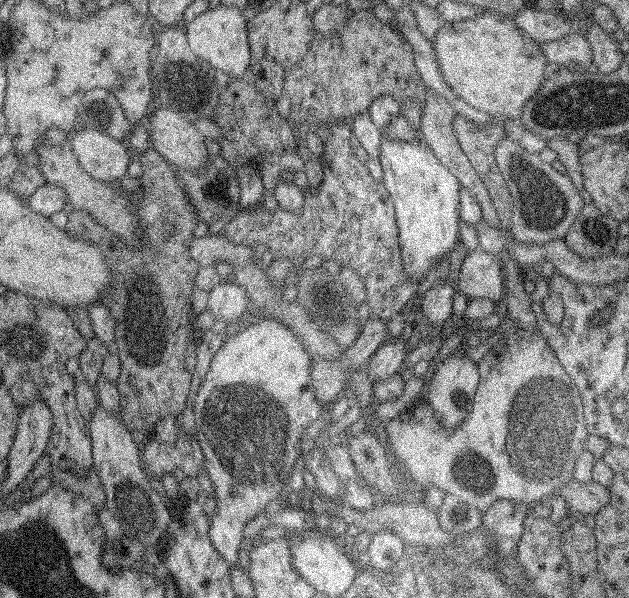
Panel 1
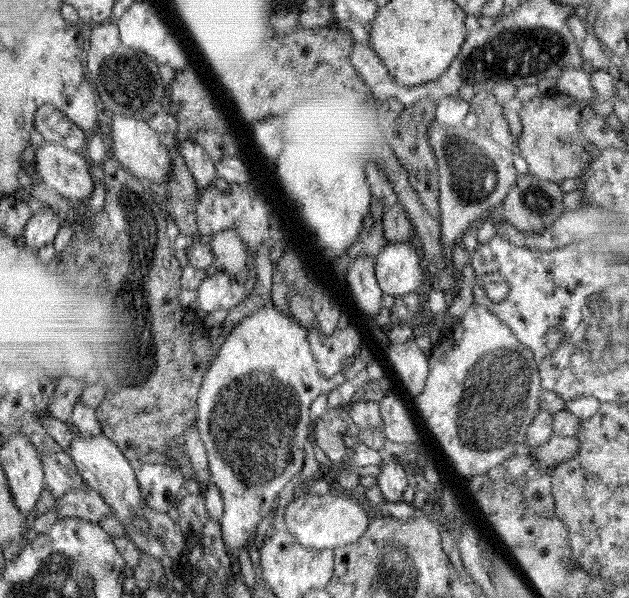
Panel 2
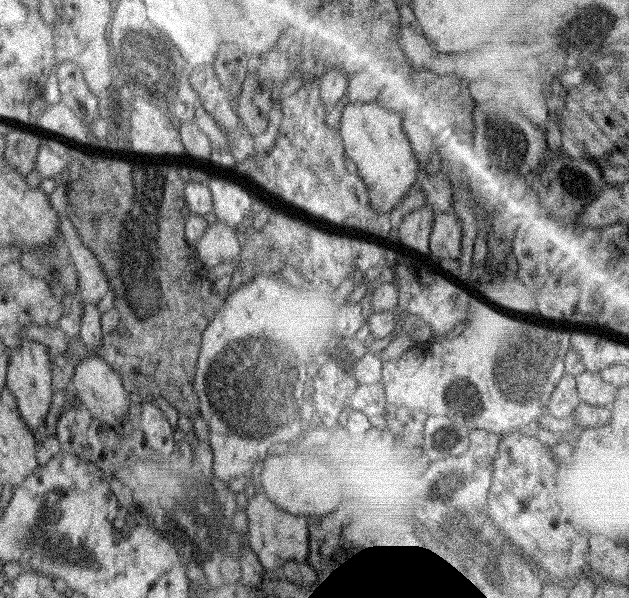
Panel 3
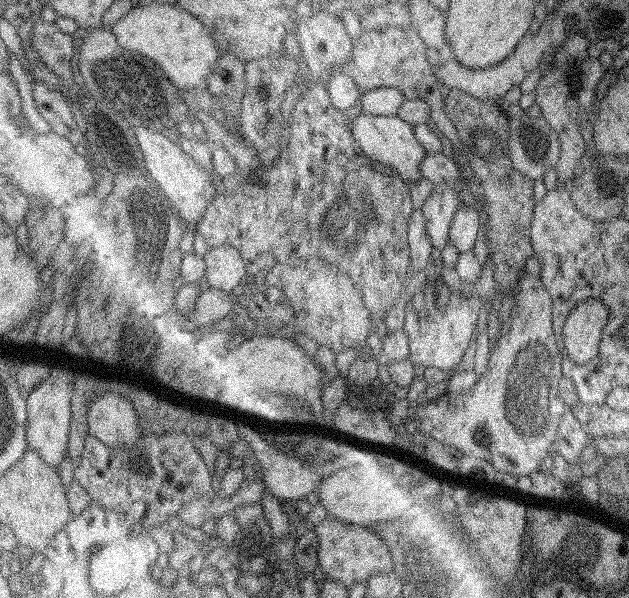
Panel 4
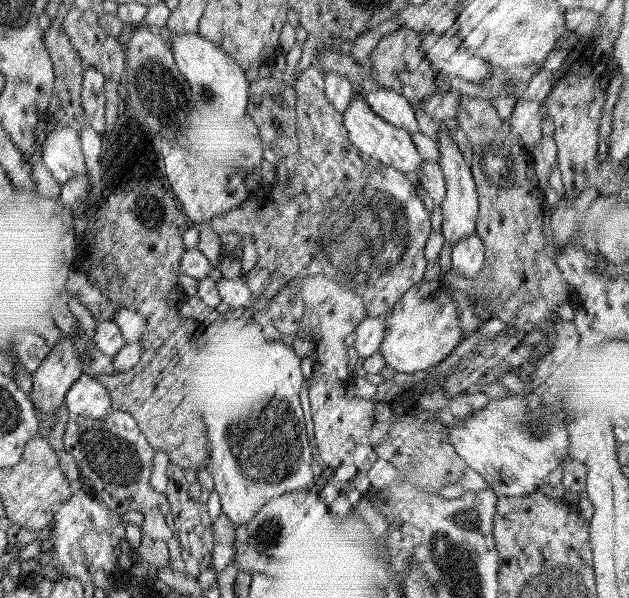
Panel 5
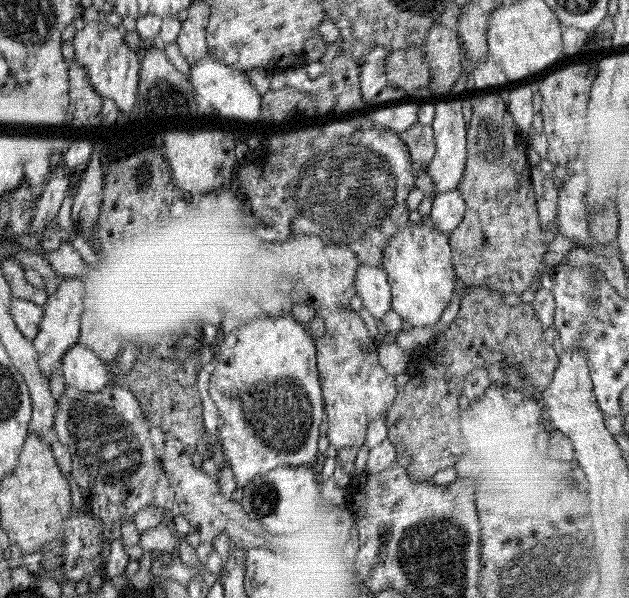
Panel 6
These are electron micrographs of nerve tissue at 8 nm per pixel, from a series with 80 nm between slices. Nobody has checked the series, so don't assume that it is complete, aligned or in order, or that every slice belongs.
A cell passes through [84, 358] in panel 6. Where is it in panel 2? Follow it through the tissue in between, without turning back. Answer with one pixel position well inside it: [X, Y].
[105, 471]

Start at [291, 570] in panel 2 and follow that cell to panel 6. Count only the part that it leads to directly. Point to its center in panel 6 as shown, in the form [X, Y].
[272, 583]

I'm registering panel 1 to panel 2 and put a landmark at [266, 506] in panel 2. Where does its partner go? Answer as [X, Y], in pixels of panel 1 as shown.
[260, 516]

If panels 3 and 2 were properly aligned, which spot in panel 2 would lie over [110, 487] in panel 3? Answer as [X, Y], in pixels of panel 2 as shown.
[117, 548]

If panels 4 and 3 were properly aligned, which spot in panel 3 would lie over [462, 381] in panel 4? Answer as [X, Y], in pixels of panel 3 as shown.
[446, 338]

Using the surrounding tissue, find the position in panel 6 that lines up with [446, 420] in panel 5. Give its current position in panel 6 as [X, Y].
[454, 389]

